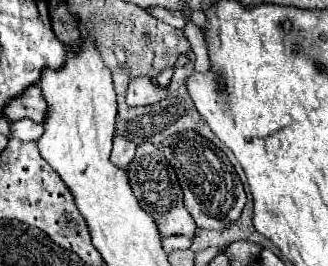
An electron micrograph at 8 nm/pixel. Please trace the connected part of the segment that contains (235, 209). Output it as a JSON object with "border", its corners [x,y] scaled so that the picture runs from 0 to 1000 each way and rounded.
{"border":[[[552,492],[540,508],[509,515],[491,545],[491,568],[540,650],[564,733],[564,778],[607,861],[680,868],[729,823],[747,778],[747,718],[729,658],[716,650],[704,605],[674,560],[662,560],[637,523],[613,515],[601,492]]]}

